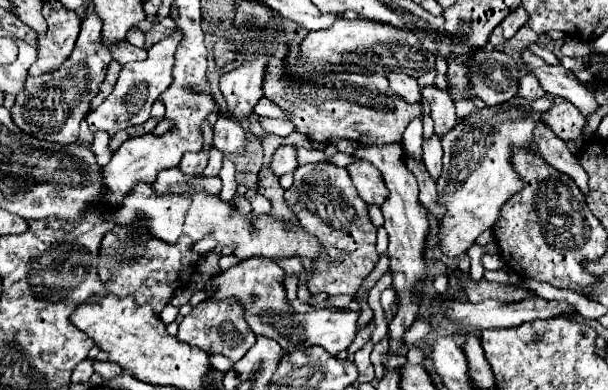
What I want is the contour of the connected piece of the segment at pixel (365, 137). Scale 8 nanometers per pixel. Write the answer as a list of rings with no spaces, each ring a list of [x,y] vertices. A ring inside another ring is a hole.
[[[281,45],[269,67],[265,69],[263,95],[289,113],[297,131],[305,133],[317,143],[329,143],[335,139],[351,139],[359,145],[365,143],[393,143],[401,141],[401,135],[409,121],[423,117],[419,103],[407,103],[395,95],[385,75],[357,75],[357,73],[319,73],[319,75],[287,75],[283,67],[287,47]]]

